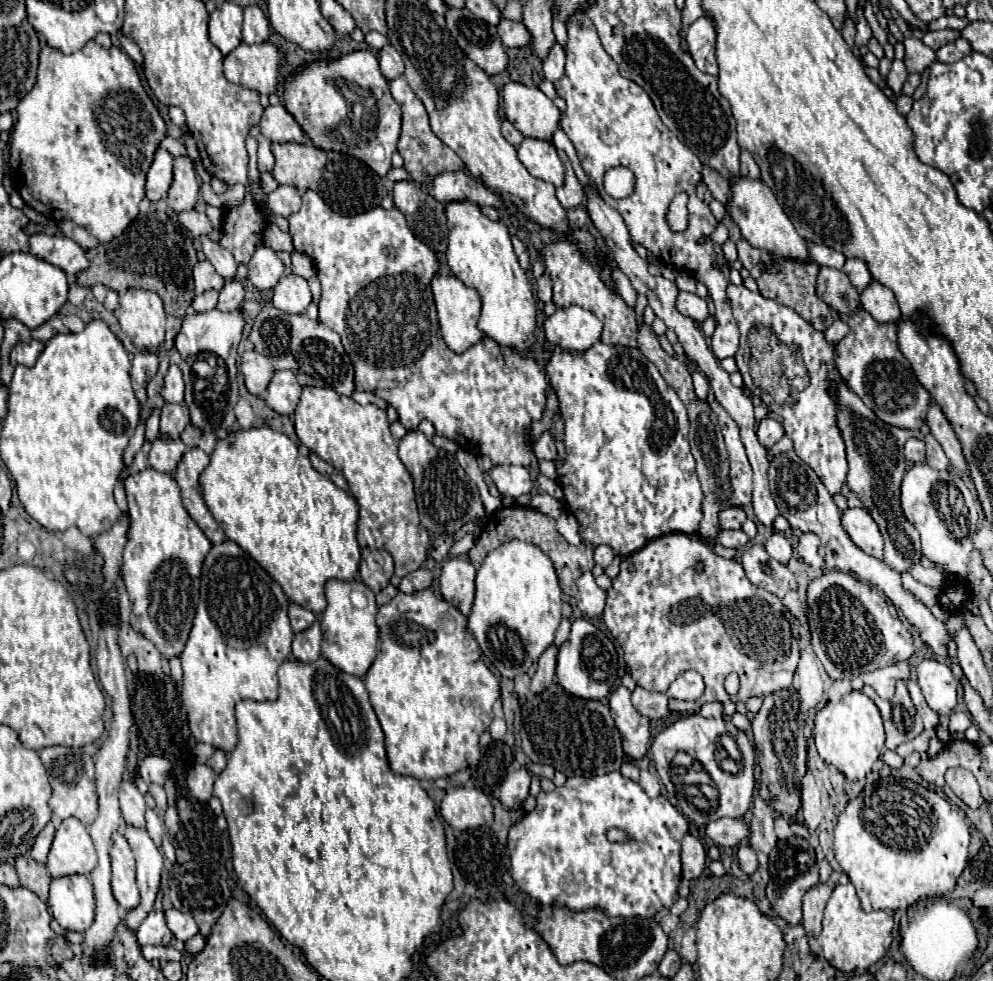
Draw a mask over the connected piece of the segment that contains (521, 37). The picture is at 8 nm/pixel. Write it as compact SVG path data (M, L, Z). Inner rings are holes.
M502 18L498 24L498 30L506 48L522 48L532 42L532 36L522 22L512 22L512 20Z

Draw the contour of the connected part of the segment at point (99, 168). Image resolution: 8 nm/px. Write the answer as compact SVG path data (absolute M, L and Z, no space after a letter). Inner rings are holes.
M94 40L72 54L44 46L36 86L20 100L16 112L18 120L12 128L8 164L12 168L12 184L26 206L56 222L72 220L100 242L120 236L138 214L146 174L160 142L166 138L166 124L142 88L132 58L116 46L102 48Z

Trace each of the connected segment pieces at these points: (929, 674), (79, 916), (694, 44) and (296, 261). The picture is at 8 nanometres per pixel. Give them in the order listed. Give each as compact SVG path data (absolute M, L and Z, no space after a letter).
M922 660L916 666L916 682L922 688L922 694L934 712L950 714L954 710L958 702L958 680L954 678L948 664L938 660Z
M80 874L54 878L50 884L48 906L64 930L76 930L84 934L92 926L96 912L92 882L88 876Z
M702 16L688 26L686 44L688 44L688 52L692 60L696 62L696 66L706 74L716 76L718 74L718 64L714 56L716 32L714 32L714 24L710 18Z
M294 252L292 254L292 274L301 276L302 278L309 279L316 274L314 264L308 256Z

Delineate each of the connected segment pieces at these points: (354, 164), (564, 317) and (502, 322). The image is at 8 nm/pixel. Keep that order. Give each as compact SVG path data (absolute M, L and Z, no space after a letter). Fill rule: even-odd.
M294 142L272 144L272 154L276 158L272 176L278 180L278 184L294 186L300 192L304 192L306 188L316 190L324 198L324 202L338 214L354 216L368 212L372 208L378 208L382 198L388 194L382 184L382 178L374 170L370 170L364 162L348 154L326 152L312 144L294 144Z
M580 306L558 308L544 322L544 334L550 344L556 344L570 352L584 352L602 334L602 322Z
M472 200L448 202L444 212L448 226L448 266L456 278L460 278L466 286L476 288L482 298L478 328L502 346L512 346L514 350L528 348L534 342L536 300L526 272L520 268L514 254L508 228L502 222L492 222L486 218L480 206Z

